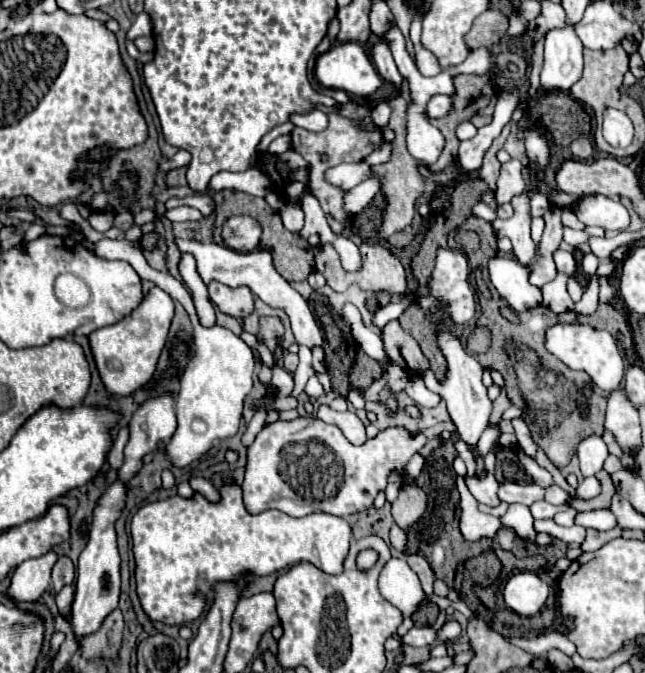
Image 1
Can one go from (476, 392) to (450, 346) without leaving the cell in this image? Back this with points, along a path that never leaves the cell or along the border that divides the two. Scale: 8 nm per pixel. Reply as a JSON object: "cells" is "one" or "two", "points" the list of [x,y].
{"cells":"one","points":[[476,386]]}

